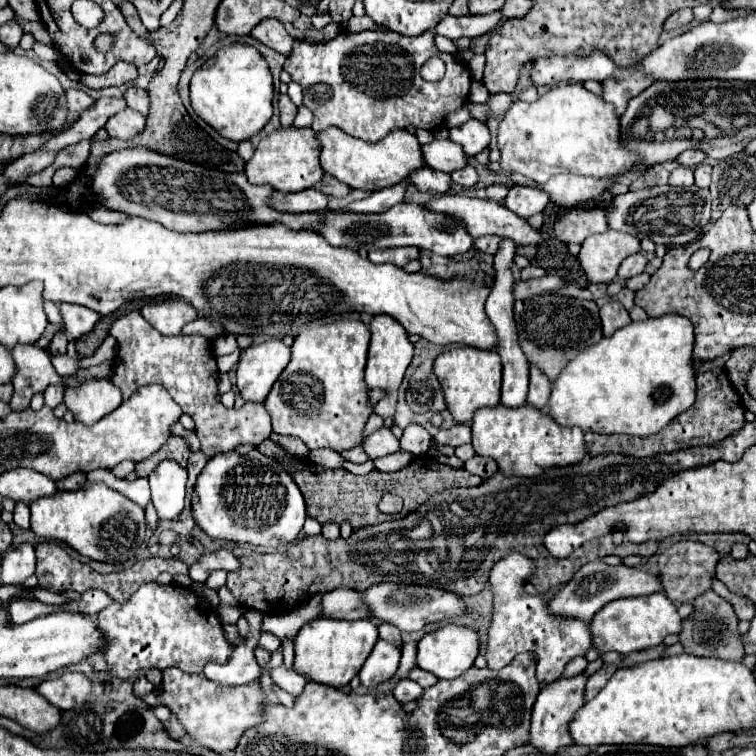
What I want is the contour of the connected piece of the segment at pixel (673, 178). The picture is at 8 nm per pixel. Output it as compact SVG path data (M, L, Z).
M677 167L671 175L669 175L669 185L677 185L677 187L691 187L693 185L693 169L691 167Z

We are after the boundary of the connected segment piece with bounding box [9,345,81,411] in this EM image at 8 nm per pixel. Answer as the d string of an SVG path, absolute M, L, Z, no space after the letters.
M17 345L13 347L13 359L17 365L17 375L13 379L13 397L9 401L13 411L23 411L29 407L29 401L35 393L45 391L49 385L77 387L81 379L61 377L53 371L49 355L37 345Z

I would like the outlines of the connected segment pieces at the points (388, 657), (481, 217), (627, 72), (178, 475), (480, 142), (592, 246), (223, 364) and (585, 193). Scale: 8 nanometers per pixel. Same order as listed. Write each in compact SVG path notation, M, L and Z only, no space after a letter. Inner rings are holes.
M379 639L371 655L367 657L365 665L359 671L361 685L367 689L373 689L379 683L391 679L399 667L399 659L401 659L401 649Z
M437 195L425 203L425 209L433 211L433 213L441 213L441 215L451 215L451 217L463 221L465 229L469 231L469 235L473 239L479 239L485 235L499 235L499 237L513 239L517 245L535 245L535 243L543 241L541 233L531 229L525 219L519 219L515 213L511 213L507 207L503 207L495 201L471 199L471 197L461 197L461 195Z
M621 67L603 83L603 101L611 103L615 107L615 113L621 115L629 103L629 99L637 97L643 89L647 89L653 81L645 77L641 71L635 71L633 67Z
M163 461L149 475L151 501L159 515L159 521L171 521L181 515L185 501L187 471L173 461Z
M471 119L459 127L453 127L449 131L449 139L453 143L459 143L465 151L467 157L473 157L477 155L479 151L487 149L489 145L489 129L483 121L477 121L477 119Z
M607 229L605 233L591 235L583 241L579 263L589 283L611 283L617 277L621 261L639 251L641 245L637 237Z
M233 351L233 353L229 353L229 355L223 355L223 357L217 357L217 365L219 365L219 371L223 371L223 373L227 373L235 363L237 363L237 359L239 359L239 351Z
M555 175L541 189L545 189L551 203L569 209L605 193L615 183L617 177L619 175L605 177L605 179L581 177L581 175Z

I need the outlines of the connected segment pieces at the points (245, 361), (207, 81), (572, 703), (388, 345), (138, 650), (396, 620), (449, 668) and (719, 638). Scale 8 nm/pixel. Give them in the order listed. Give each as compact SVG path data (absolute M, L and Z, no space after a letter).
M265 341L245 349L237 367L237 389L241 397L263 403L289 359L291 349L283 341Z
M245 43L221 47L207 59L191 79L191 105L195 113L219 135L231 141L245 141L259 133L273 115L273 79L263 55Z
M577 675L571 679L557 679L553 683L549 683L547 687L541 689L535 705L533 705L533 713L531 713L531 729L529 729L529 745L535 747L539 753L543 755L553 755L557 753L561 747L571 745L571 737L567 731L567 723L573 719L575 711L583 705L583 689L585 689L585 675Z
M377 315L377 317L373 317L369 329L371 329L373 337L371 337L371 345L369 345L365 383L367 383L369 389L383 389L385 391L383 399L375 405L375 413L385 419L385 417L393 417L393 413L397 409L397 391L399 391L399 385L403 381L405 369L411 363L413 345L409 343L405 329L399 323L395 323L395 319L389 317L389 315Z
M147 583L127 603L111 603L97 613L97 629L103 635L103 653L113 677L121 681L143 669L179 667L185 673L201 673L207 663L227 663L233 645L223 635L223 625L209 601L175 583Z
M377 583L363 591L363 603L369 609L369 617L373 621L389 623L397 627L399 631L419 631L423 625L449 619L455 615L465 613L465 605L459 595L435 589L435 587L425 587L425 585L407 585L407 583Z
M447 623L437 631L423 635L417 643L417 665L425 671L431 671L439 679L455 679L473 667L475 657L479 655L479 633L475 627L469 625L453 625Z
M705 591L695 599L695 609L683 621L683 629L679 633L679 643L685 647L685 653L701 655L701 657L719 657L719 659L731 659L731 661L741 661L745 655L741 637L737 633L737 615L723 597L719 597L715 591Z

